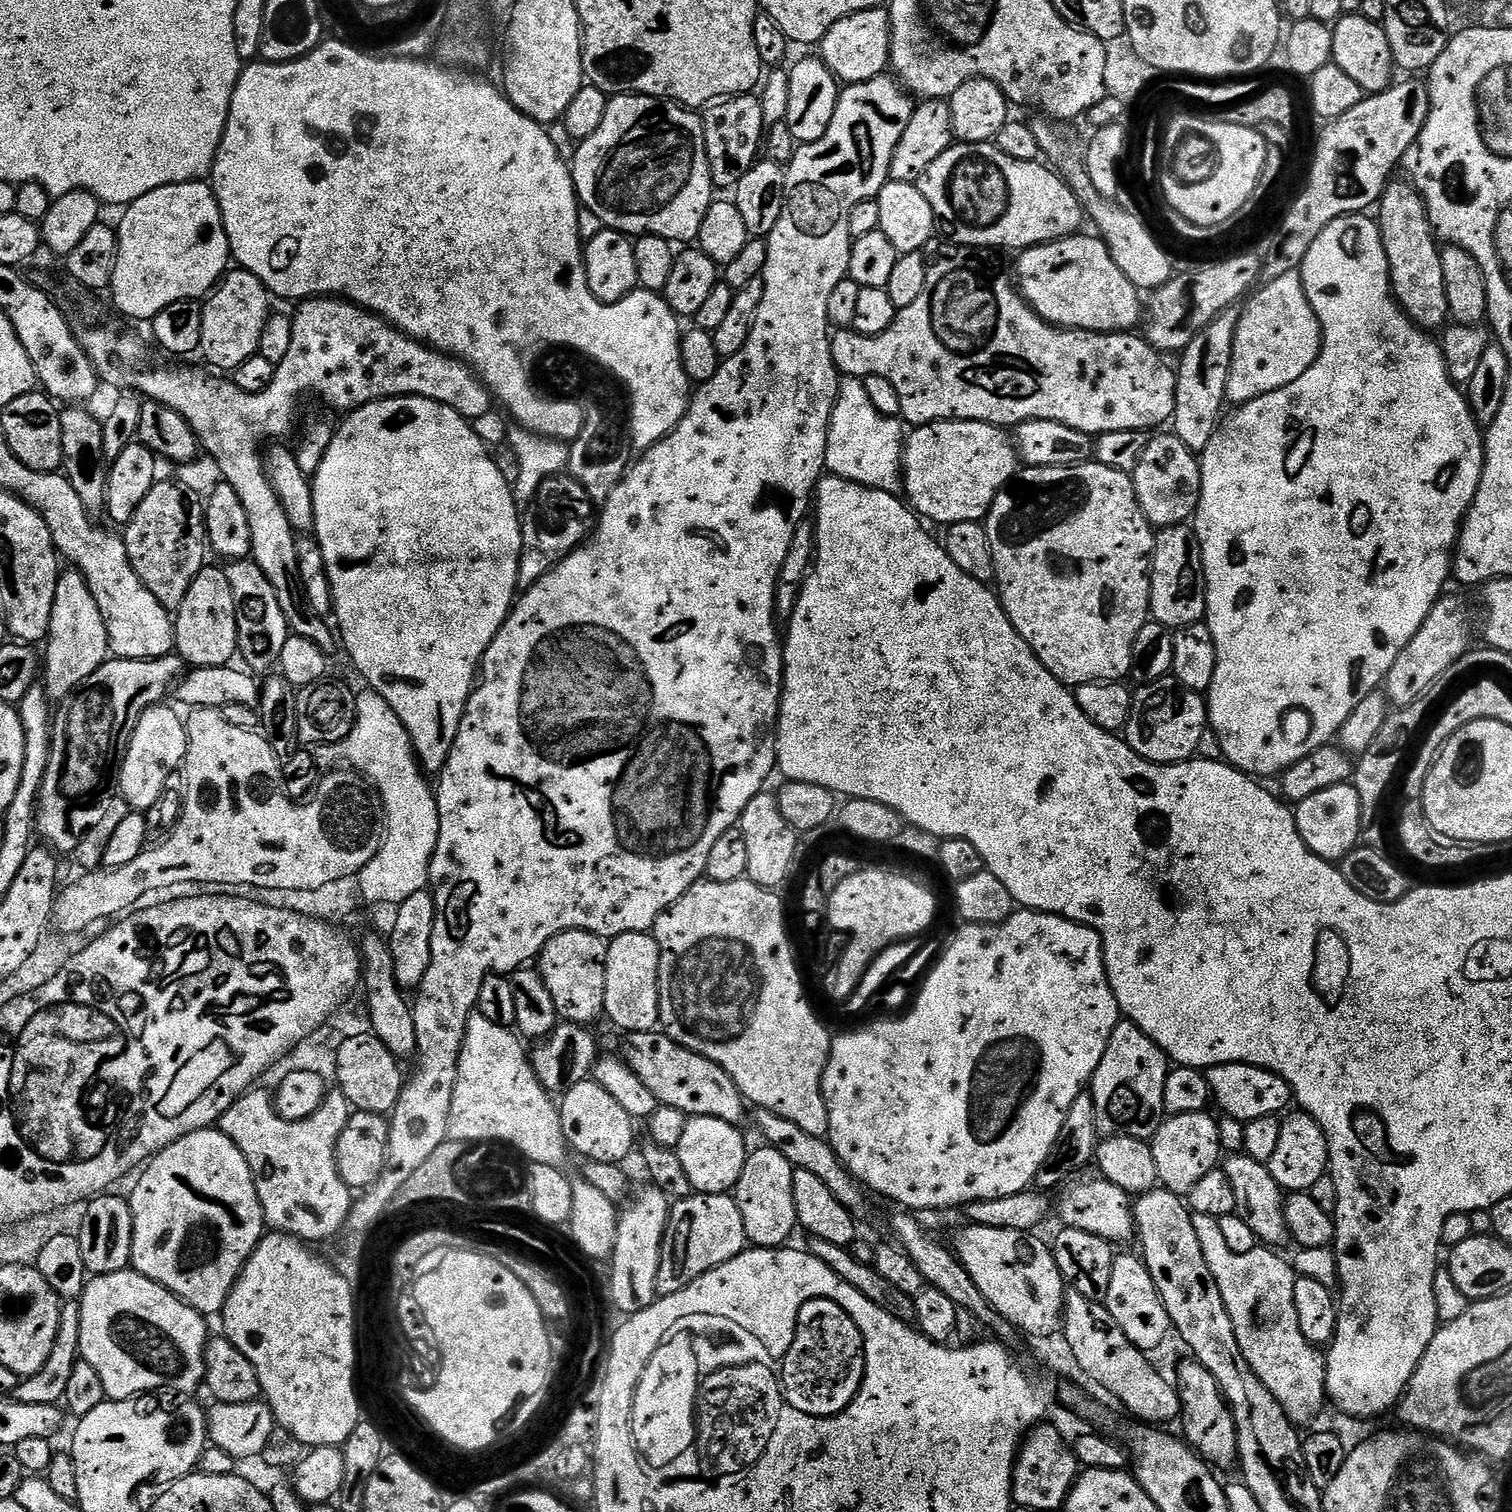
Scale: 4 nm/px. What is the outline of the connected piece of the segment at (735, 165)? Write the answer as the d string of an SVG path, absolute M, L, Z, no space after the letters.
M741 94L721 99L703 113L702 119L713 173L743 174L757 163L758 157L761 155L761 153L759 154L760 143L764 144L766 140L766 125L759 95Z

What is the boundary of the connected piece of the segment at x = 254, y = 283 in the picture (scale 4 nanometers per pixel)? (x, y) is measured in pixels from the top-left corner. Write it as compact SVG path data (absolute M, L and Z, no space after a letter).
M232 270L225 275L207 301L204 321L206 348L212 351L218 363L239 366L259 353L268 320L274 315L272 300L273 293L255 273Z

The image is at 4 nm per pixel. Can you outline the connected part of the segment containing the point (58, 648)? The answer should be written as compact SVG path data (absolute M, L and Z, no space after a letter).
M78 570L63 577L61 595L53 612L51 640L52 668L71 690L79 689L109 659L110 632L105 611L87 577Z

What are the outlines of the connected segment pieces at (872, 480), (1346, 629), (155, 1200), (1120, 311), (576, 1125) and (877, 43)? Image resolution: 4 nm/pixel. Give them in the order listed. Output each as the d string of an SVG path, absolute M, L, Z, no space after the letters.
M845 379L828 432L827 471L872 488L895 489L895 484L901 483L902 465L906 460L906 428L904 432L903 427L905 425L897 417L884 416L874 410L874 402L870 402L870 394L866 394L863 379Z
M1353 214L1330 222L1330 226L1326 226L1326 230L1322 230L1322 234L1318 234L1318 238L1314 238L1314 246L1310 246L1310 254L1306 254L1304 259L1302 274L1307 287L1314 293L1314 307L1321 321L1323 321L1322 328L1326 333L1320 357L1314 362L1314 366L1310 366L1310 370L1306 370L1306 374L1302 374L1302 378L1298 378L1298 382L1290 382L1290 386L1286 386L1282 390L1274 390L1270 394L1262 394L1250 402L1239 405L1233 411L1236 413L1229 420L1227 417L1221 423L1219 432L1214 434L1214 438L1208 443L1208 447L1203 449L1202 459L1200 460L1202 494L1200 495L1200 506L1196 509L1194 520L1202 533L1202 547L1208 569L1208 595L1211 603L1214 605L1214 611L1210 616L1210 627L1213 639L1217 642L1216 673L1206 692L1208 718L1211 727L1222 737L1222 752L1226 757L1227 763L1256 778L1265 778L1264 776L1272 775L1275 777L1277 774L1283 774L1287 768L1292 768L1302 758L1314 754L1314 750L1318 750L1322 745L1333 743L1339 737L1340 727L1352 717L1360 702L1367 696L1373 695L1379 689L1376 688L1379 684L1381 687L1387 681L1388 671L1394 666L1397 658L1404 653L1404 647L1414 638L1414 634L1420 632L1420 627L1424 625L1426 618L1432 613L1432 607L1445 595L1444 583L1447 582L1448 576L1450 580L1454 572L1454 553L1460 543L1460 530L1464 527L1464 521L1472 508L1472 504L1476 501L1476 495L1484 477L1486 436L1485 433L1480 433L1482 425L1473 411L1469 397L1465 395L1461 385L1457 383L1452 375L1450 361L1442 347L1441 341L1439 339L1431 340L1428 337L1431 335L1407 314L1398 303L1396 297L1394 297L1391 264L1388 261L1383 234L1379 223L1373 217L1371 220L1370 217L1371 215L1368 214Z
M215 1127L204 1128L201 1132L191 1132L183 1136L178 1142L166 1146L166 1150L157 1152L151 1160L148 1161L143 1169L144 1177L140 1180L140 1205L135 1205L137 1214L136 1242L132 1247L131 1267L137 1272L143 1273L144 1276L151 1277L152 1280L161 1282L167 1281L168 1268L177 1268L180 1271L180 1280L188 1284L192 1293L187 1293L186 1299L189 1304L200 1309L205 1314L211 1312L219 1313L224 1305L228 1303L228 1298L232 1294L232 1288L235 1287L236 1281L239 1280L249 1258L254 1254L256 1247L266 1235L266 1221L264 1218L264 1203L260 1200L262 1191L258 1183L257 1173L254 1171L253 1161L249 1160L235 1142L228 1137L223 1130L217 1130Z
M1099 235L1066 236L1045 244L1035 244L1025 248L1020 256L1020 284L1024 297L1044 320L1064 328L1078 328L1090 332L1127 332L1135 329L1140 315L1146 308L1140 305L1141 289L1123 272L1122 267L1112 257L1112 252Z
M595 1078L578 1082L563 1093L562 1118L576 1135L576 1144L591 1161L617 1162L636 1147L636 1128L632 1125L633 1113L624 1107L615 1094L604 1088Z
M889 9L862 10L834 22L820 41L818 50L824 63L845 85L861 84L885 75L892 59L892 17Z

